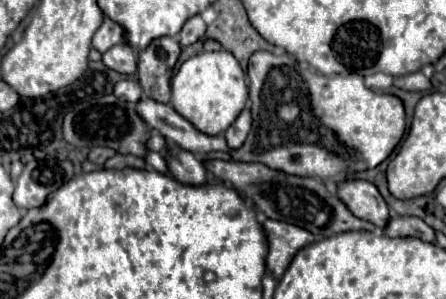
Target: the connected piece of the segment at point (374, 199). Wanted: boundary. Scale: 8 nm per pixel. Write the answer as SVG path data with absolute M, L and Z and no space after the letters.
M352 179L336 185L338 199L360 219L374 223L376 227L386 227L388 205L370 181Z

